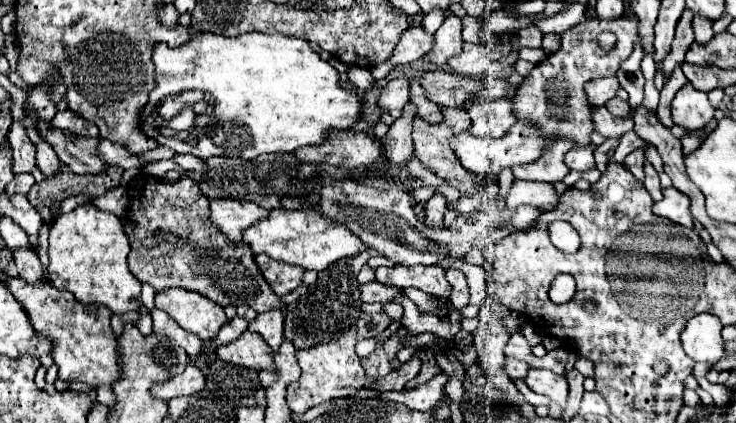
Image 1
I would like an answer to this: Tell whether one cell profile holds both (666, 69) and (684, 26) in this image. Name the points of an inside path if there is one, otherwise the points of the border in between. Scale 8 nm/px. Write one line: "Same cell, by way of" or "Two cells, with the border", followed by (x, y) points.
Same cell, by way of (671, 58)

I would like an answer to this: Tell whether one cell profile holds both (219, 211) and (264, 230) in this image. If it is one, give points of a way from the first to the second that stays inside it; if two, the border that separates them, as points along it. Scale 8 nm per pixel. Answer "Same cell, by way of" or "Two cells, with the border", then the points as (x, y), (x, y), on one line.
Two cells, with the border (244, 242), (243, 233), (247, 229), (253, 228), (253, 225), (256, 225), (259, 221), (268, 219), (270, 212)

